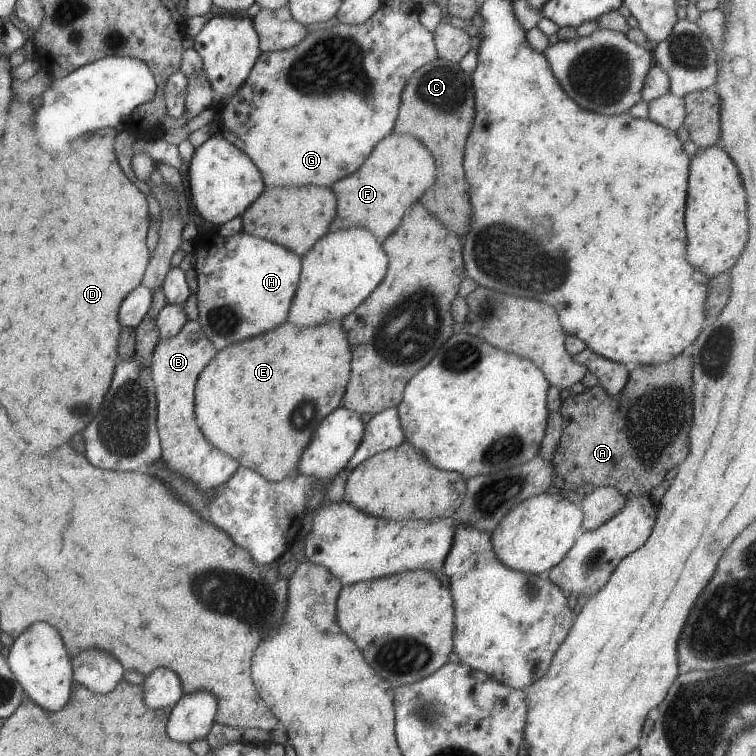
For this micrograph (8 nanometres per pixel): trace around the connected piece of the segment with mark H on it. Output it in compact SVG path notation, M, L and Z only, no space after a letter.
M242 230L230 237L221 237L221 240L217 238L207 243L195 264L197 322L217 351L233 342L239 342L241 338L275 328L285 320L289 302L293 298L293 290L298 285L299 264L299 258L291 250L285 250L278 244L248 235Z

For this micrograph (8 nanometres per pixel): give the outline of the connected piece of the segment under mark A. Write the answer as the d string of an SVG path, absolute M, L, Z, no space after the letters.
M681 352L677 356L670 358L667 362L643 366L636 365L629 370L629 378L625 386L613 396L608 395L606 390L601 388L599 384L588 389L583 389L580 394L569 395L560 402L560 409L558 412L562 417L562 431L560 432L560 439L553 454L551 454L550 461L554 466L555 476L561 476L565 482L571 482L575 485L583 486L586 483L592 483L595 487L613 487L616 488L625 499L636 497L637 495L648 494L649 488L659 484L661 478L665 476L665 472L673 466L677 466L685 456L687 456L687 432L691 426L691 364L692 360L688 352Z

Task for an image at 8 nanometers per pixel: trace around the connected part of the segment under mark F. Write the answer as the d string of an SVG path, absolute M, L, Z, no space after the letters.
M388 134L377 142L353 174L331 184L337 210L329 224L329 232L345 230L345 226L363 226L381 244L397 228L405 210L433 184L435 173L434 158L421 141L408 134Z

